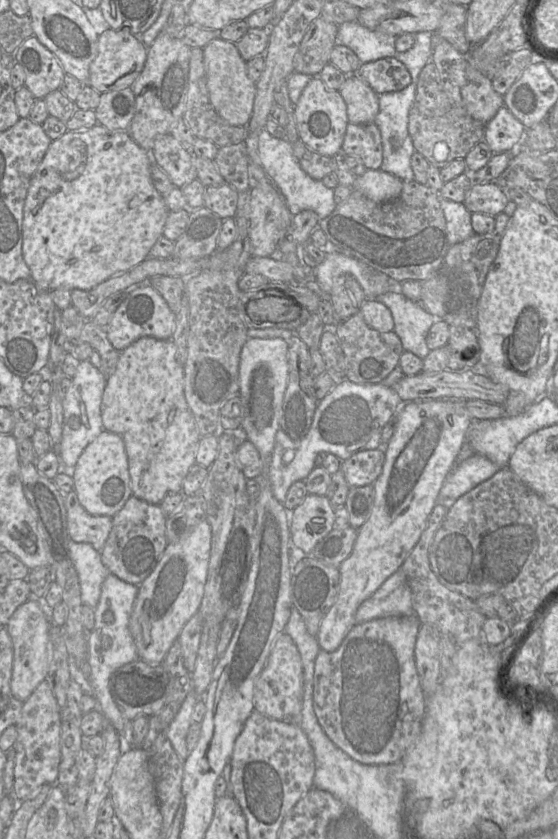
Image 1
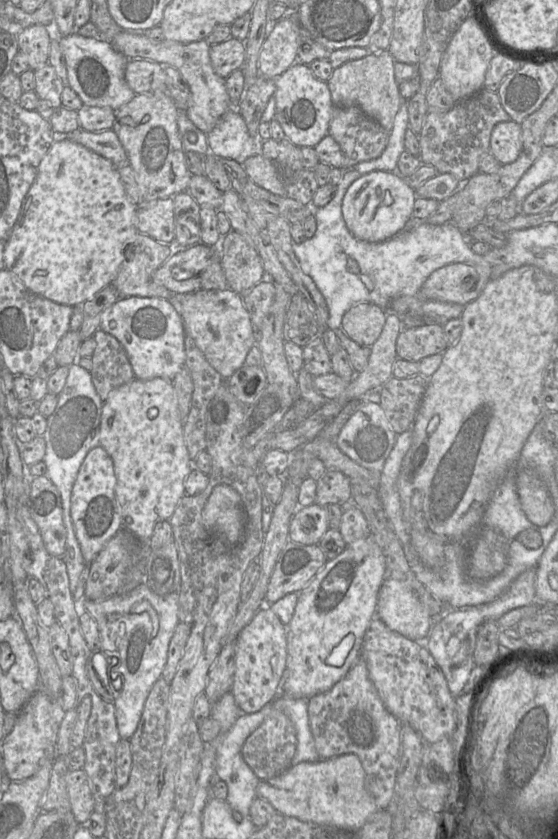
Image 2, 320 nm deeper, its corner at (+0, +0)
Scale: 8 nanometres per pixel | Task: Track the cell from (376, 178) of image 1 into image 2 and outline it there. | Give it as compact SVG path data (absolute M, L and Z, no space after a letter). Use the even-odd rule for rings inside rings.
M372 171L361 175L347 189L342 201L343 218L357 239L383 242L409 226L416 198L416 190L398 172Z

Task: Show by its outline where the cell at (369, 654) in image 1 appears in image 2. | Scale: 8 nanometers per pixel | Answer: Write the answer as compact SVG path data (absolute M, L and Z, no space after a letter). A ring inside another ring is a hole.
M359 656L348 673L329 691L314 695L307 700L310 729L320 759L329 759L344 754L357 755L365 771L366 789L379 809L387 809L394 797L403 724L384 705L369 677L364 659Z

